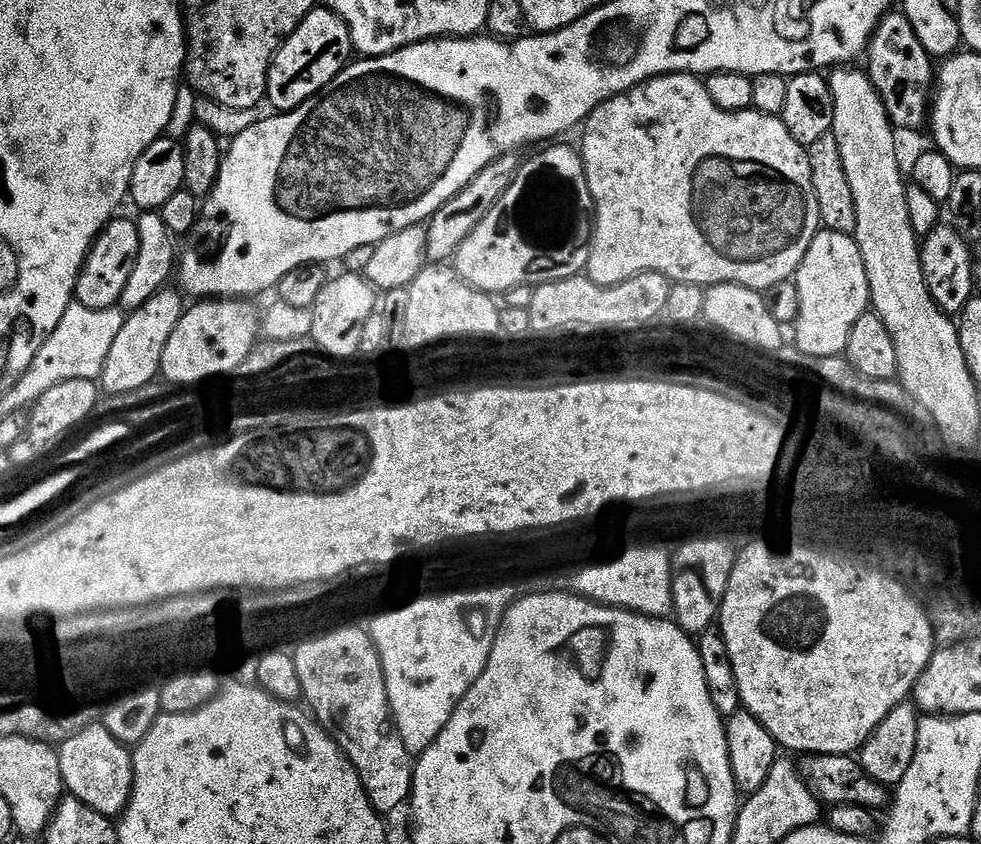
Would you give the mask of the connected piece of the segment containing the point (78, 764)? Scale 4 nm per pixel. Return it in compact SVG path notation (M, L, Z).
M91 723L79 730L58 748L65 789L98 814L119 817L132 797L132 752L124 749L127 747L103 723Z

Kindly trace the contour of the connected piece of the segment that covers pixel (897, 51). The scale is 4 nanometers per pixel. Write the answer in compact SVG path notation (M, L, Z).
M901 11L887 13L878 23L866 52L866 71L883 99L888 117L897 128L912 130L927 123L935 69L932 57L920 42L908 17Z

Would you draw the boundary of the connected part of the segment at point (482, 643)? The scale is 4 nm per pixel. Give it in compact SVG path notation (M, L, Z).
M492 591L472 592L472 596L448 596L448 600L424 600L424 604L412 604L412 608L404 608L404 612L380 616L370 626L372 645L376 647L382 662L388 707L392 709L396 733L409 752L419 754L436 740L436 735L452 717L453 708L480 676L486 654L496 640L504 613L508 611L504 600L508 600L508 592Z

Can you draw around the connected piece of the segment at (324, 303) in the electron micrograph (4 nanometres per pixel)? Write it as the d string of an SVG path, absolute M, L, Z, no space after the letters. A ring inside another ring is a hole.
M344 272L342 274L334 282L327 281L319 291L318 298L311 307L310 336L322 348L320 350L323 353L333 357L337 352L342 352L350 358L358 352L361 342L361 336L356 329L377 309L378 292L369 283L367 277L359 273ZM352 330L353 332L350 333Z

